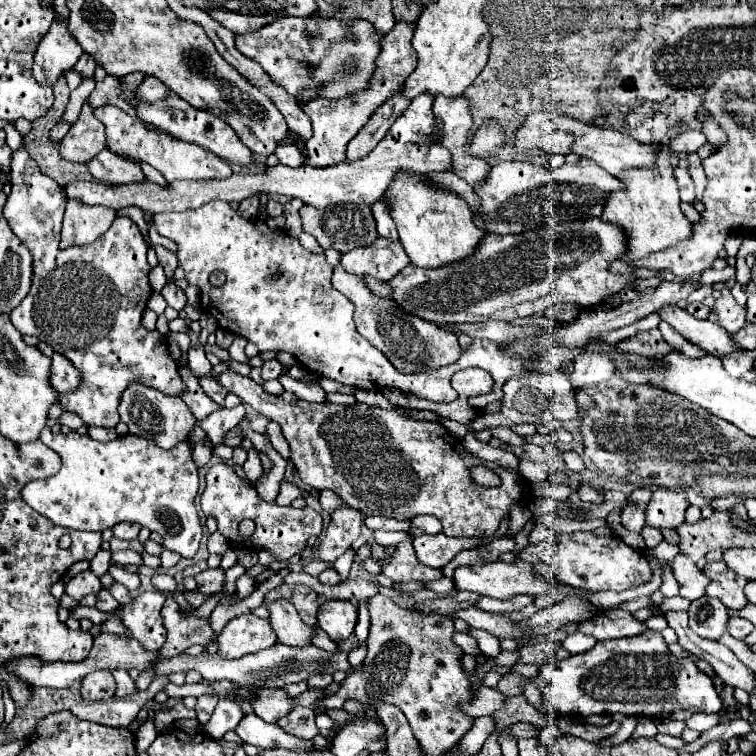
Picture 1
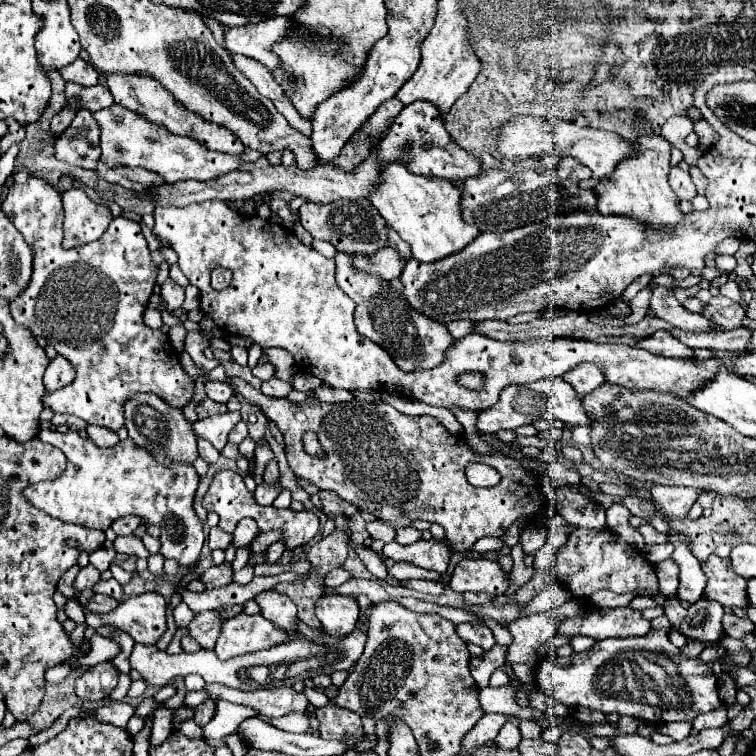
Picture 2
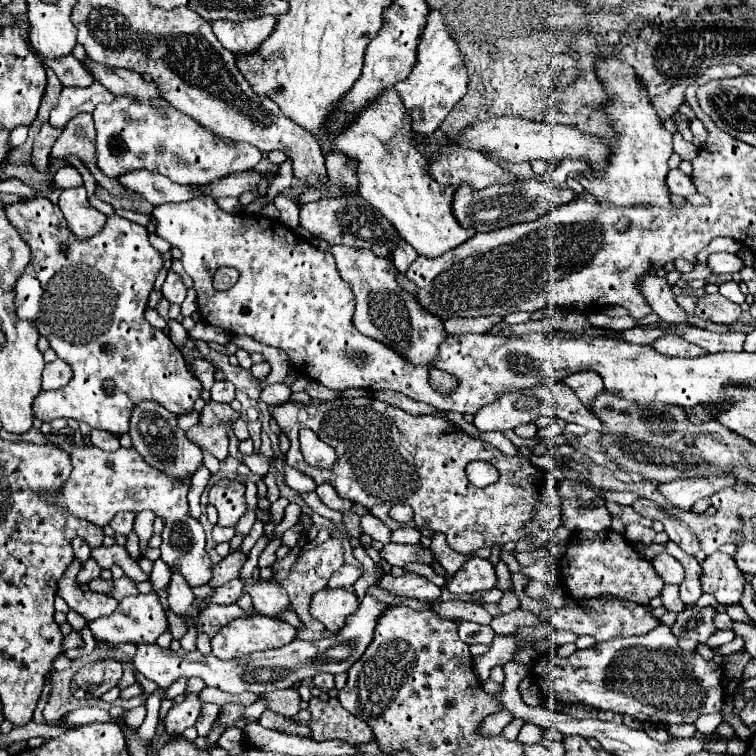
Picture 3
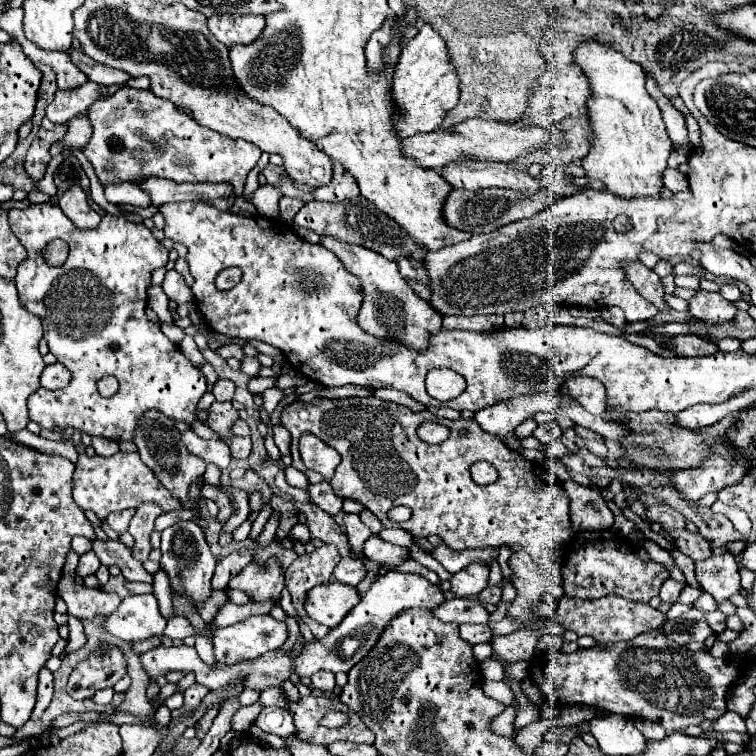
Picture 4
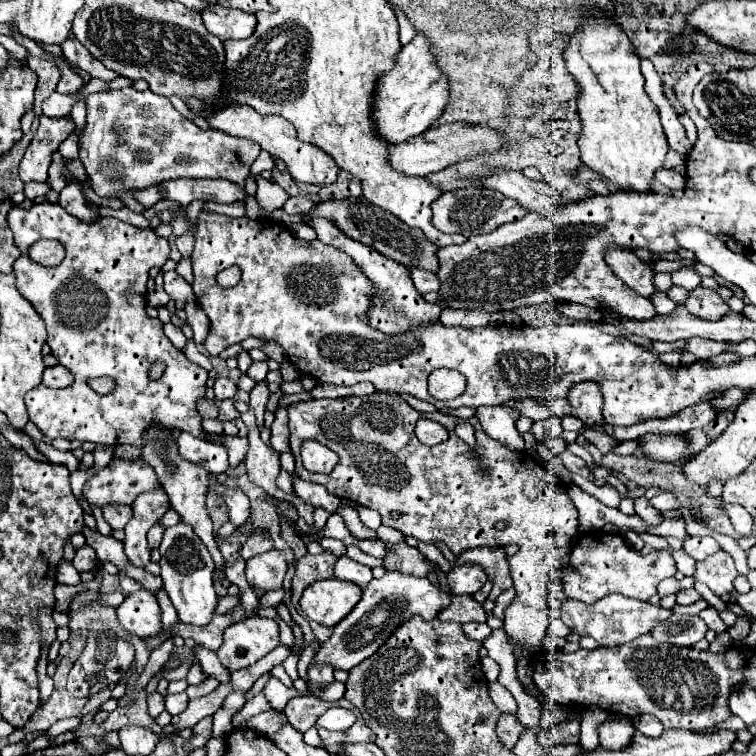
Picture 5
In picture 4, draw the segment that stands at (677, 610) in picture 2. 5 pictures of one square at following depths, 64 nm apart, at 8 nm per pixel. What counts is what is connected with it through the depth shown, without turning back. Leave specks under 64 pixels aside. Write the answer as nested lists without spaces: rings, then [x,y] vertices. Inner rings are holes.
[[[666,580],[666,584],[664,584],[664,586],[662,586],[662,590],[660,590],[660,598],[662,598],[662,602],[668,602],[668,604],[678,602],[680,588],[682,588],[682,584],[680,584],[680,582]]]

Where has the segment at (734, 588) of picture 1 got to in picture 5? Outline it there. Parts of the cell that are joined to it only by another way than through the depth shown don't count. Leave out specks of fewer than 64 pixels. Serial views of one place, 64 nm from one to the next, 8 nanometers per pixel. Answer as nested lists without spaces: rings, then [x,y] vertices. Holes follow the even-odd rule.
[[[724,550],[708,556],[702,562],[696,562],[694,578],[704,582],[716,596],[730,594],[734,590],[736,576],[738,576],[738,572],[734,568],[734,560]]]

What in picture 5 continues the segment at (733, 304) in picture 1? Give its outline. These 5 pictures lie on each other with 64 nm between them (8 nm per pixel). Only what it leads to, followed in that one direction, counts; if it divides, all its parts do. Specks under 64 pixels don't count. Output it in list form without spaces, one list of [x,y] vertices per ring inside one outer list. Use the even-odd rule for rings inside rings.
[[[702,286],[690,292],[686,300],[686,308],[690,314],[704,320],[720,320],[730,312],[728,304],[716,294],[716,290],[708,290]]]

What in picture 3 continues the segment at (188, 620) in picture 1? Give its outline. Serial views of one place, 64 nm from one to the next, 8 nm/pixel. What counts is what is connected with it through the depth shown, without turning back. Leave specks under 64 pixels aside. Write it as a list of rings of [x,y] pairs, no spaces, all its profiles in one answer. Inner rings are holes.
[[[212,604],[208,608],[204,608],[198,618],[196,618],[196,632],[202,632],[206,634],[208,638],[214,638],[216,632],[220,632],[220,628],[224,624],[228,624],[228,620],[232,618],[240,618],[240,616],[252,616],[252,614],[258,614],[258,612],[244,612],[240,606],[236,604],[230,604],[230,606],[218,606],[218,604]]]

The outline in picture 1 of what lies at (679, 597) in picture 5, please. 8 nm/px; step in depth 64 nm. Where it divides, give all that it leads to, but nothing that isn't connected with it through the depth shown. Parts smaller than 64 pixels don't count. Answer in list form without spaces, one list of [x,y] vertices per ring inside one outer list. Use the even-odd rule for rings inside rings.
[[[678,554],[672,562],[672,570],[674,570],[674,578],[680,584],[680,596],[686,600],[696,600],[704,596],[704,590],[708,586],[708,576],[704,576],[704,572],[690,562],[684,554]]]

